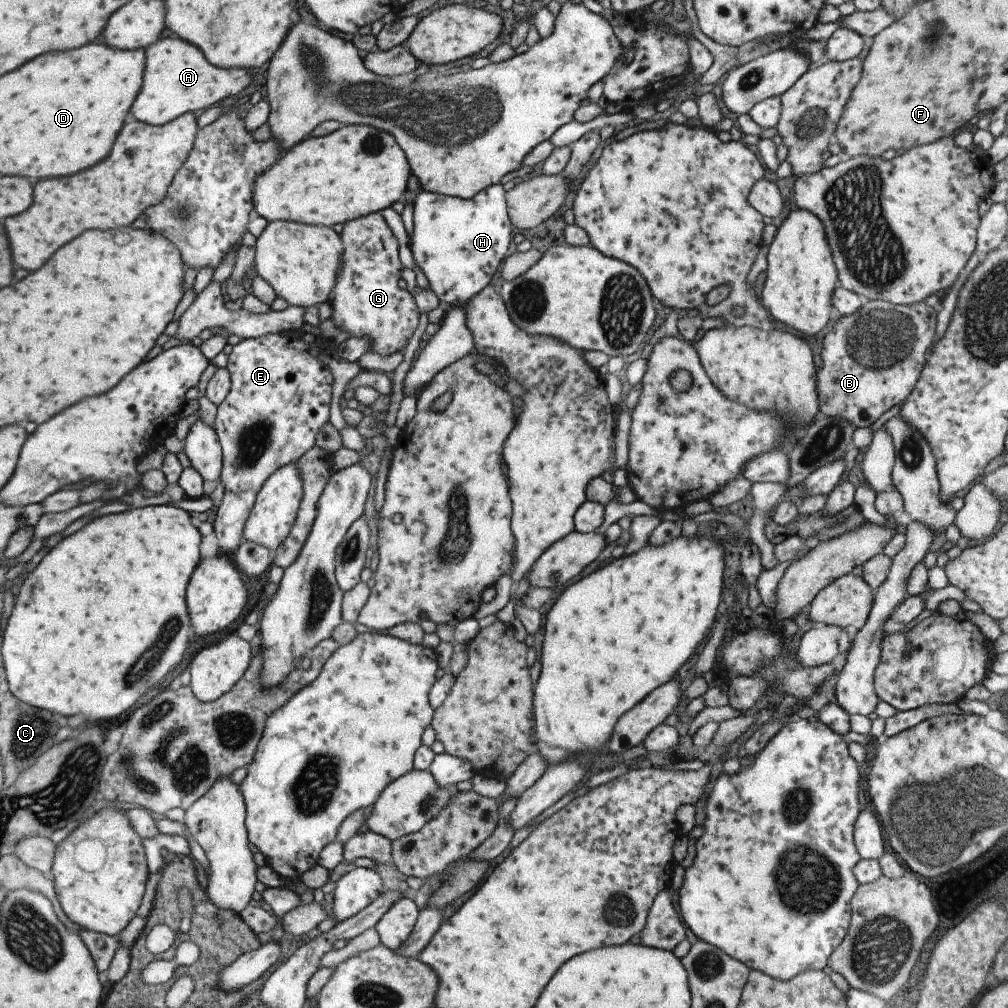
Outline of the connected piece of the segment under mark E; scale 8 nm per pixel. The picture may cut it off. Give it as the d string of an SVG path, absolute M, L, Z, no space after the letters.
M298 330L243 339L232 346L226 363L230 380L229 392L216 405L217 410L212 422L222 456L219 480L225 490L212 523L219 555L231 559L242 541L243 526L255 502L257 491L265 479L292 460L299 460L299 456L303 456L315 444L317 430L329 420L333 376L319 360L319 354L324 347L320 342L307 345L301 340L301 332Z

